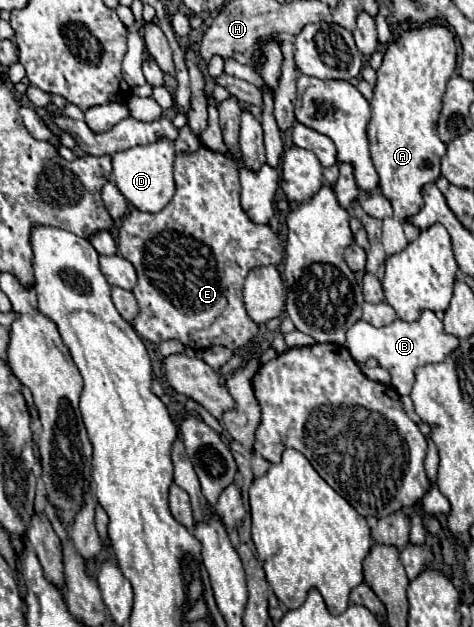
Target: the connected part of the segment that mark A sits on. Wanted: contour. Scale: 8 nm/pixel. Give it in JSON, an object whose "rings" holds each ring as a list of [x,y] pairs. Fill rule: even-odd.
{"rings":[[[425,26],[407,30],[387,46],[381,68],[377,70],[375,94],[371,98],[371,120],[367,138],[371,158],[379,174],[379,190],[393,206],[393,218],[405,224],[423,206],[421,190],[441,176],[439,160],[445,144],[437,134],[441,98],[447,80],[455,72],[457,48],[453,34],[445,26]]]}

